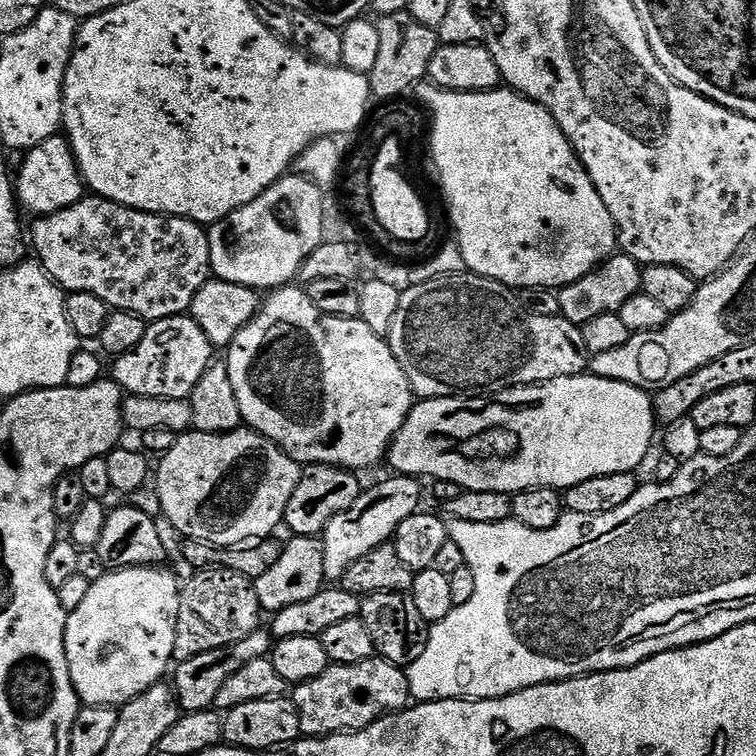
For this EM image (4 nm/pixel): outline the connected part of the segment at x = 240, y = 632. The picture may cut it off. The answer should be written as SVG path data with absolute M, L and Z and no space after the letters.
M215 566L201 568L191 575L188 581L183 581L180 589L172 655L176 664L198 658L198 654L206 654L206 650L218 650L234 642L242 642L242 638L254 634L261 627L262 609L253 577Z

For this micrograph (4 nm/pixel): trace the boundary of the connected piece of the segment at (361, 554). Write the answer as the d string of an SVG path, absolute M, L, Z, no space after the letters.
M399 474L384 480L373 488L365 487L360 497L350 506L350 510L342 510L325 526L322 533L324 545L324 579L328 582L338 582L358 562L358 558L366 558L370 550L389 543L396 535L398 526L406 522L421 507L419 479Z

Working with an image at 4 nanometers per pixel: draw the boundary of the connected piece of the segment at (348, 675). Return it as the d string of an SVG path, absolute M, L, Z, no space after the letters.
M379 658L353 664L329 663L326 671L318 674L318 678L310 678L310 682L295 685L290 698L298 710L300 730L305 737L360 732L381 716L409 707L408 673L397 664Z

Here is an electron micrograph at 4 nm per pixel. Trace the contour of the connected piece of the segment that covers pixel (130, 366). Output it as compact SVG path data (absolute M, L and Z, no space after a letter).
M191 315L171 316L161 320L151 321L138 346L133 352L127 352L115 357L113 366L110 368L111 379L120 385L128 396L149 396L150 398L166 398L167 400L187 400L192 395L194 386L202 382L202 374L214 363L214 349L210 338L206 336L202 326L194 322Z

